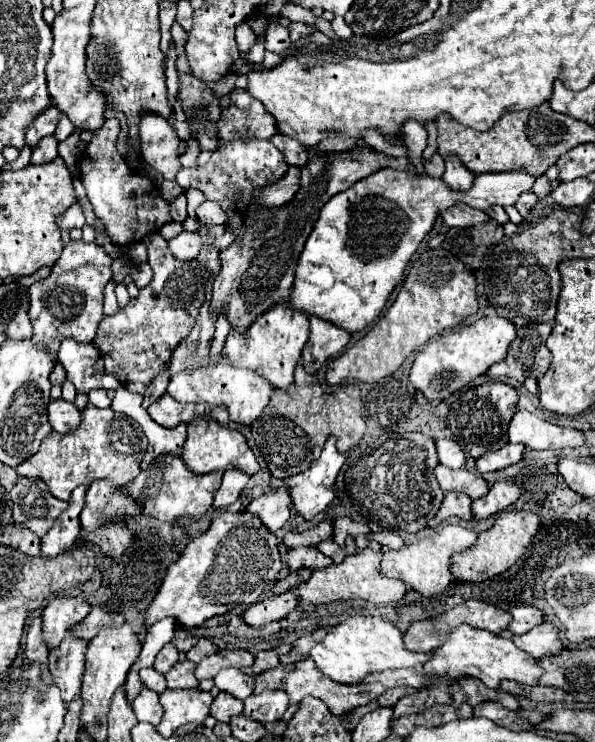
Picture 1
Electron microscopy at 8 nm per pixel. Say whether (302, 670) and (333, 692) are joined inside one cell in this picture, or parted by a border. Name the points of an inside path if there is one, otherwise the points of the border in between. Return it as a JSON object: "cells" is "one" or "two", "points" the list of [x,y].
{"cells":"one","points":[[317,684]]}

